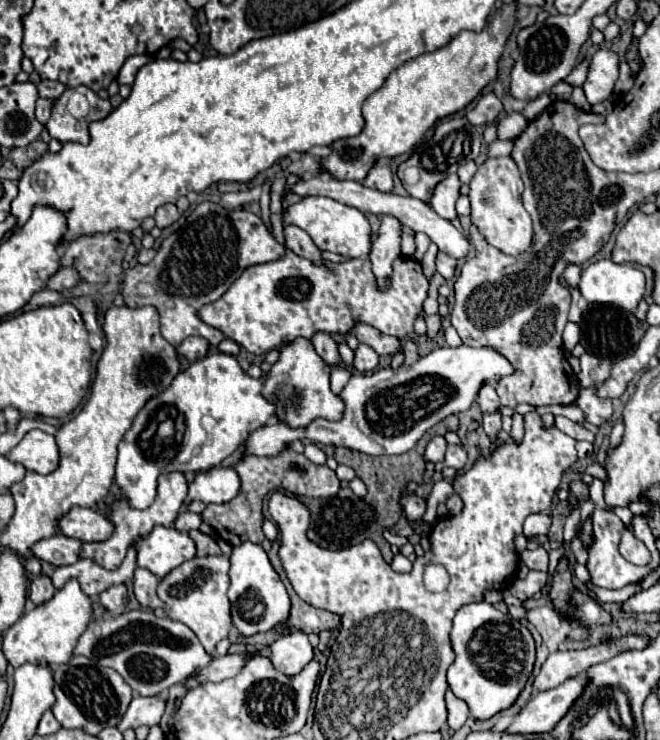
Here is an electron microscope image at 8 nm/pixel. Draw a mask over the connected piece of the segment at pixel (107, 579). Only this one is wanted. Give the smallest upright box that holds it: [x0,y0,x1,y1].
[52,544,136,598]

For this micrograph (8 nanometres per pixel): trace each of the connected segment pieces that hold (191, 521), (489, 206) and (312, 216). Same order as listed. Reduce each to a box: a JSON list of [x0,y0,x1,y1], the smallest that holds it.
[[174,512,202,532],[470,156,532,256],[284,196,372,258]]

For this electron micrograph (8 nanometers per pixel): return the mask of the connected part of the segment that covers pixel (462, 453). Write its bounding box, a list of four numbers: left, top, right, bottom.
[436,446,466,472]

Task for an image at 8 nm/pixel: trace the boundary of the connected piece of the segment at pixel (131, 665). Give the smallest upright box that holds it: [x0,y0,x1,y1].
[74,610,210,696]

